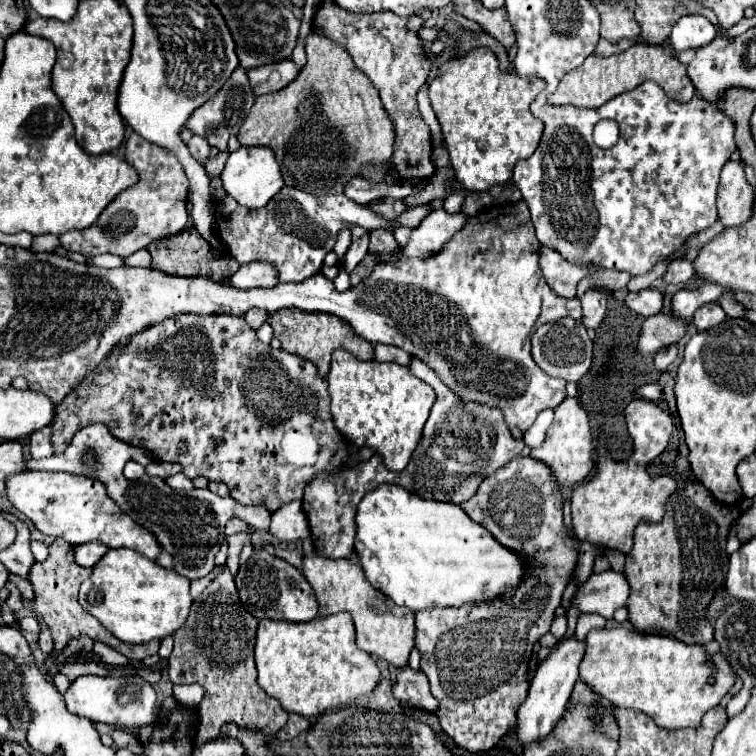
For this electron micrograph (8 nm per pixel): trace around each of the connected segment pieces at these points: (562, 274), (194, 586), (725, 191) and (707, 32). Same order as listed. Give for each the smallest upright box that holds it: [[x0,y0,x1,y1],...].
[[539,248,595,298],[190,564,226,600],[717,162,755,228],[669,16,717,52]]

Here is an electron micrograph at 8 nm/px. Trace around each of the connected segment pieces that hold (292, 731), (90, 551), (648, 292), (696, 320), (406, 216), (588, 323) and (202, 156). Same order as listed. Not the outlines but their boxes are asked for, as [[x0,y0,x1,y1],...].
[[277,714,310,741],[75,542,109,568],[625,288,663,316],[693,302,725,332],[395,202,433,228],[581,290,607,328],[187,136,211,164]]

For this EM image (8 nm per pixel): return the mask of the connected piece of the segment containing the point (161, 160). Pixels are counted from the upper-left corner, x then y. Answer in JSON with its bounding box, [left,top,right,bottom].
[59,134,189,258]

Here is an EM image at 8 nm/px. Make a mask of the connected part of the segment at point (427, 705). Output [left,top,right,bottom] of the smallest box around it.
[389,665,439,712]

